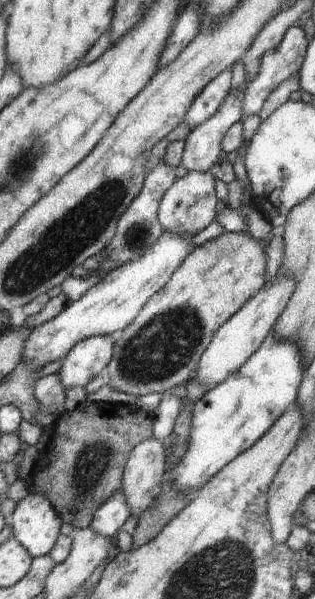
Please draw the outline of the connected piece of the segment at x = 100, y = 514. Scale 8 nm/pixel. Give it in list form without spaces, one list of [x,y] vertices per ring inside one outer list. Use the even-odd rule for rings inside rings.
[[[121,489],[95,511],[90,528],[95,533],[111,539],[122,529],[123,524],[131,515],[126,497]]]

